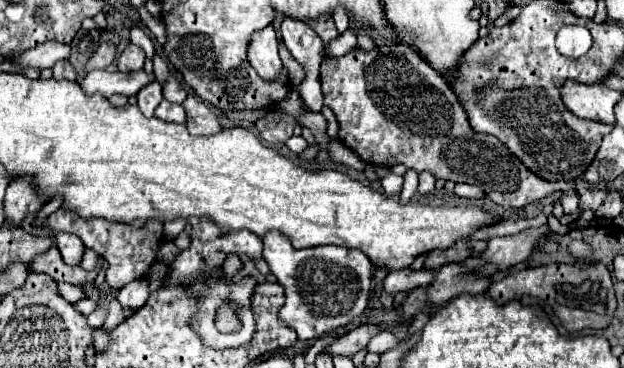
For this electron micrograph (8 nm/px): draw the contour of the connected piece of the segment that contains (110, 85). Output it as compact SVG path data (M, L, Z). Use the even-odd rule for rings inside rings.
M92 70L82 82L82 90L86 96L100 94L104 98L110 98L112 94L124 94L132 96L140 88L144 88L148 82L152 82L154 76L148 76L144 70L138 72L108 72L108 70Z

